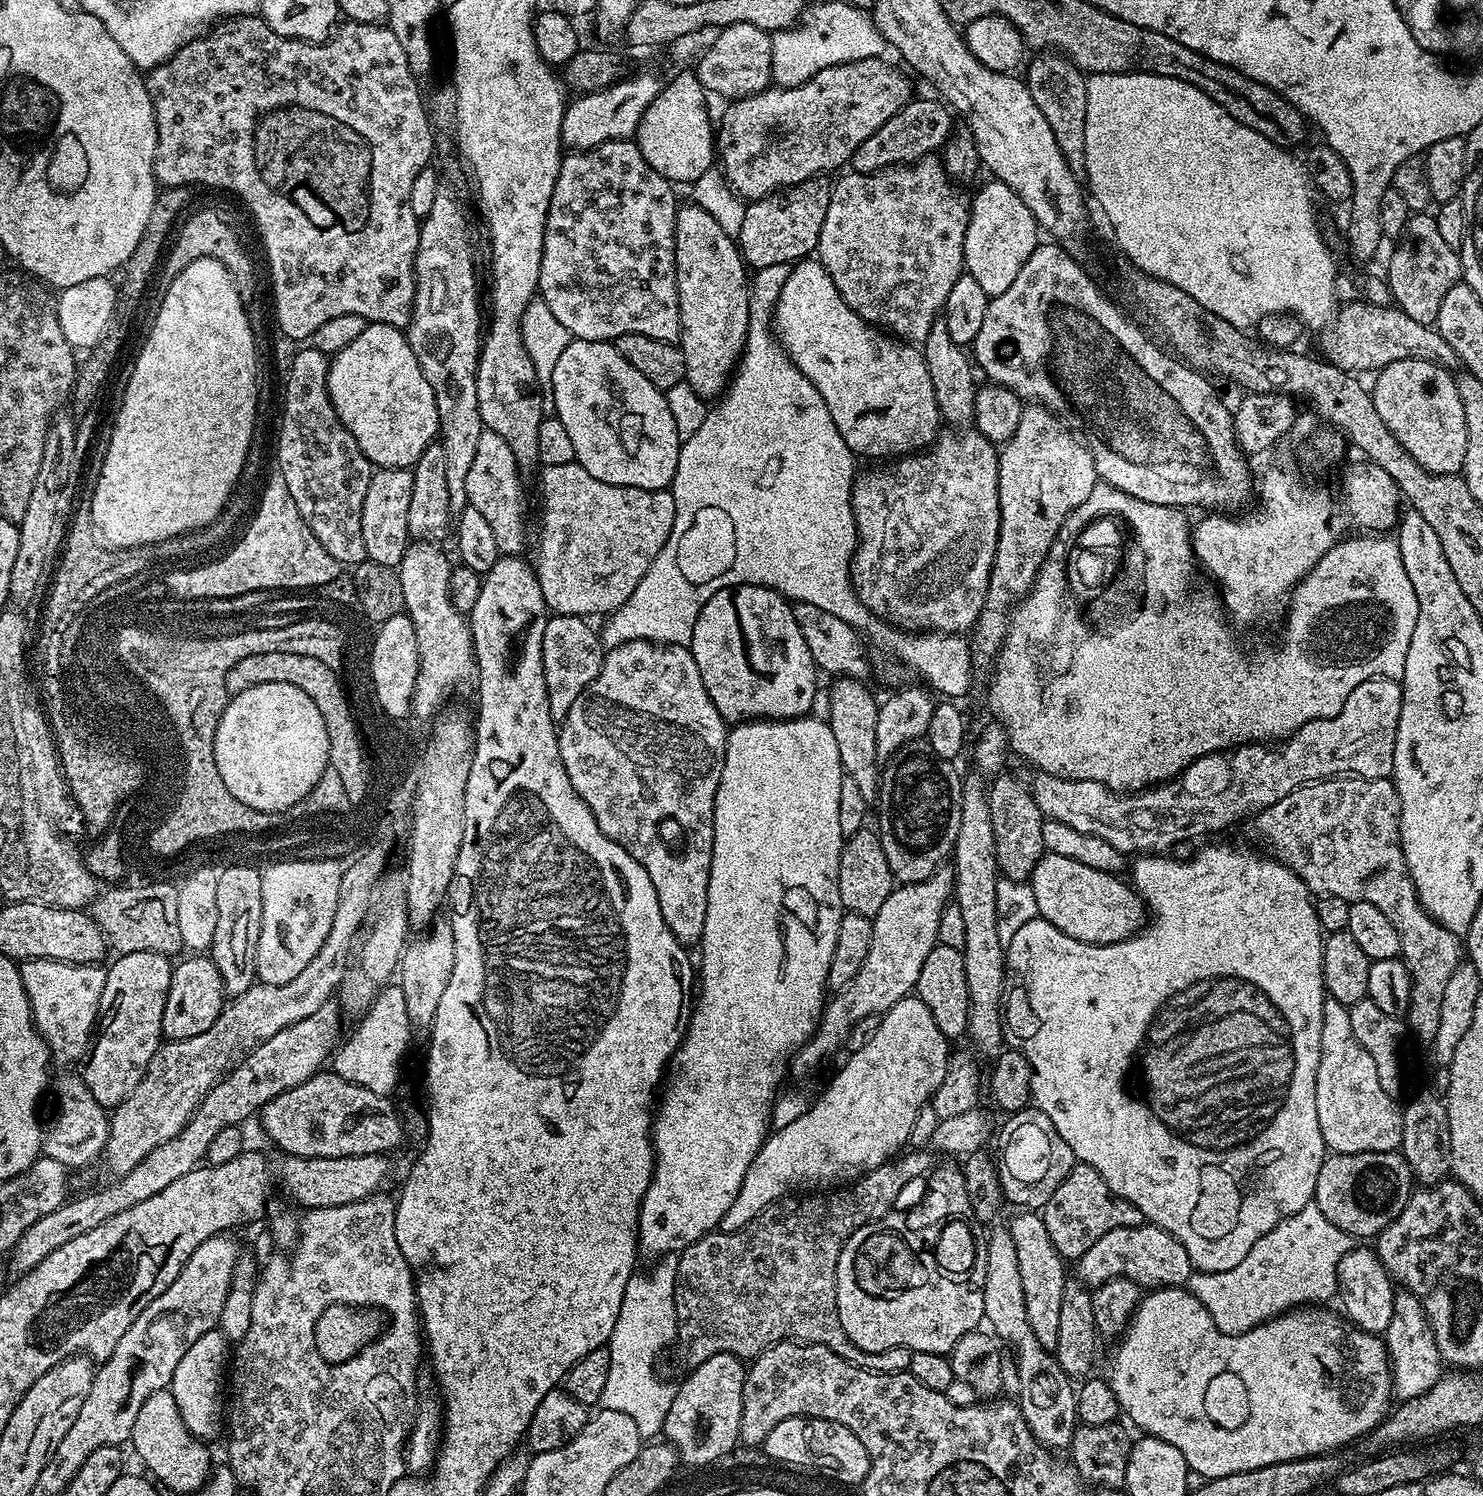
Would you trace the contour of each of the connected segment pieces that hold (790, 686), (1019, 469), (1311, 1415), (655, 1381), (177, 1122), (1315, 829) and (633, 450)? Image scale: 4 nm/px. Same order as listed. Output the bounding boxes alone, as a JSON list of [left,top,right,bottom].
[[691,584,818,722],[970,402,1098,670],[1106,1286,1394,1480],[600,1254,679,1438],[102,851,386,1177],[1254,776,1462,1042],[550,338,682,492]]

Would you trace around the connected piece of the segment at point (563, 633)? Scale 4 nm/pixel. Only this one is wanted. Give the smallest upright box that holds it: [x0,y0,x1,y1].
[542,615,605,722]

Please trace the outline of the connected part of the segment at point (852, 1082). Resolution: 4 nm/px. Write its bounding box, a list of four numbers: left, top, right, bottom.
[719,994,950,1231]

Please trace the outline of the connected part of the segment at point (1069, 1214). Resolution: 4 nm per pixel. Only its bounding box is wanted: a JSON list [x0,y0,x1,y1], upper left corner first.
[1042,1162,1146,1262]

